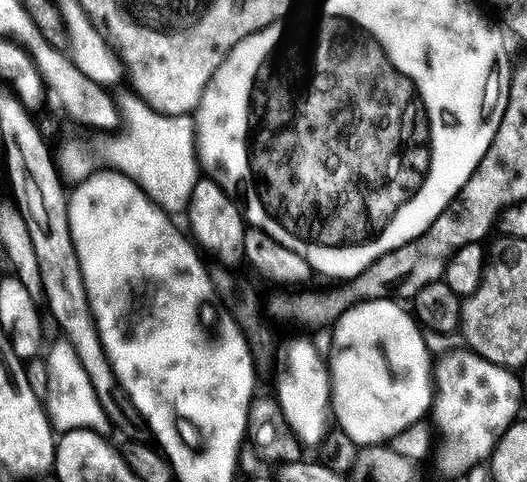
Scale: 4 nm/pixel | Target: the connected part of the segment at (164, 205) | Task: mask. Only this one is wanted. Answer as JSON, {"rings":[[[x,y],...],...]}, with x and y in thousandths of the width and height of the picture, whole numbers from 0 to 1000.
{"rings":[[[256,199],[243,203],[237,216],[231,216],[231,268],[235,266],[235,272],[230,278],[220,274],[211,282],[190,282],[194,286],[186,288],[176,303],[167,295],[157,295],[152,286],[129,286],[114,305],[104,305],[102,330],[112,363],[123,380],[142,382],[176,359],[188,340],[207,353],[224,353],[241,369],[252,369],[277,398],[283,415],[294,427],[304,427],[321,448],[347,444],[355,438],[357,417],[368,398],[368,382],[376,367],[372,268],[366,247],[353,237],[304,237],[298,228],[287,228],[264,203]]]}

